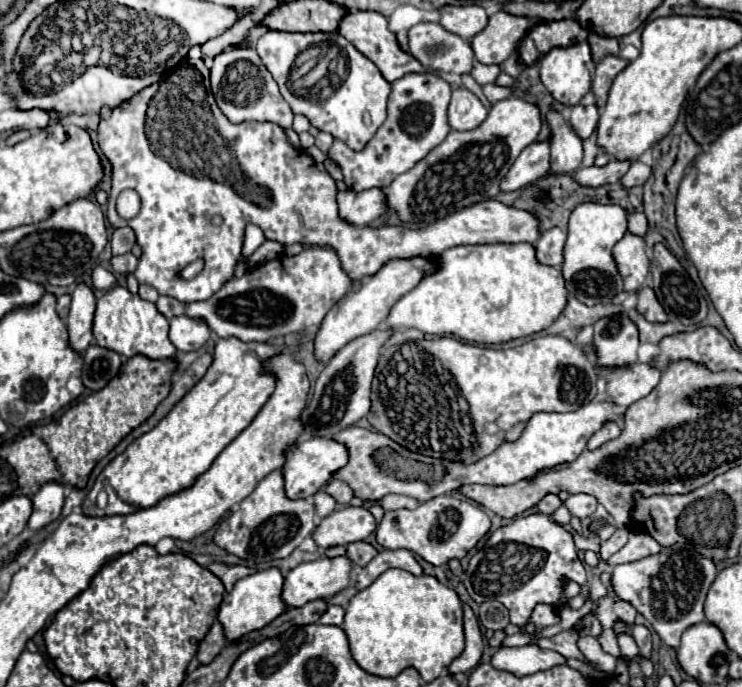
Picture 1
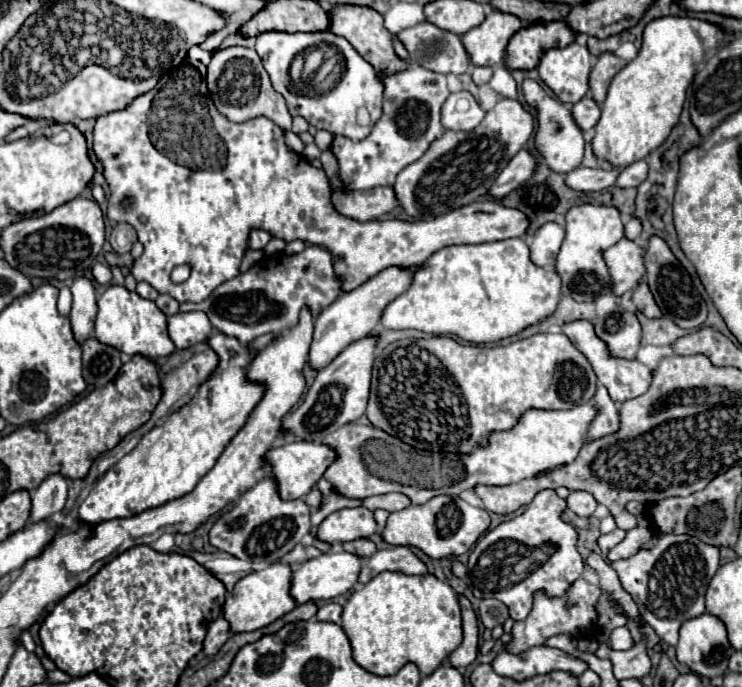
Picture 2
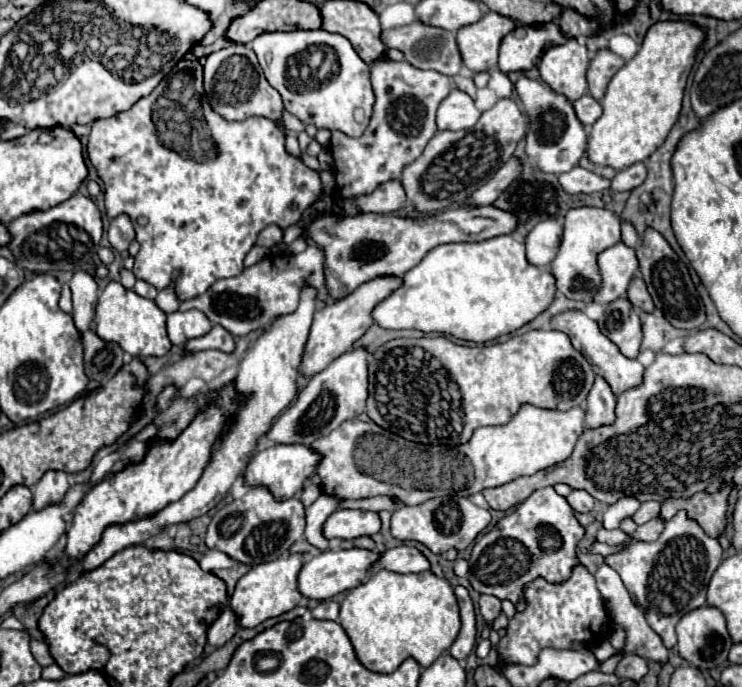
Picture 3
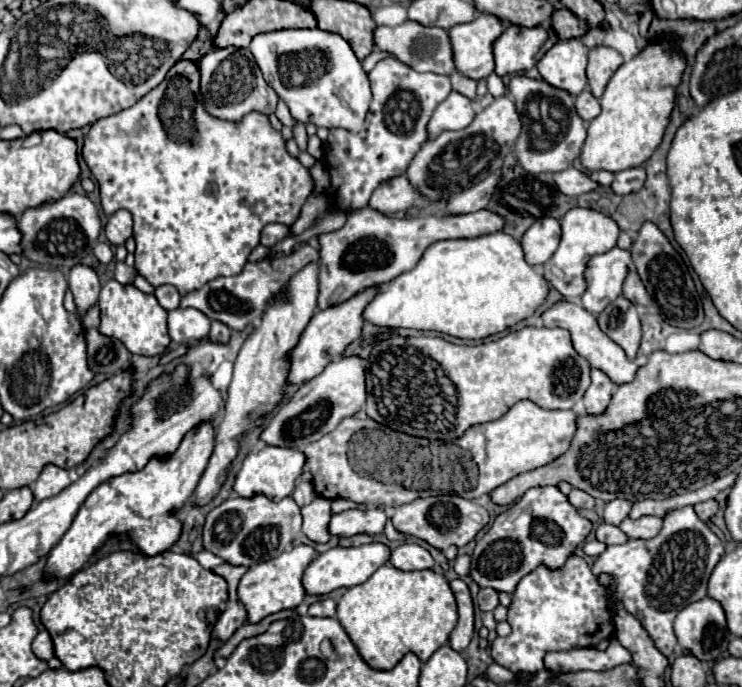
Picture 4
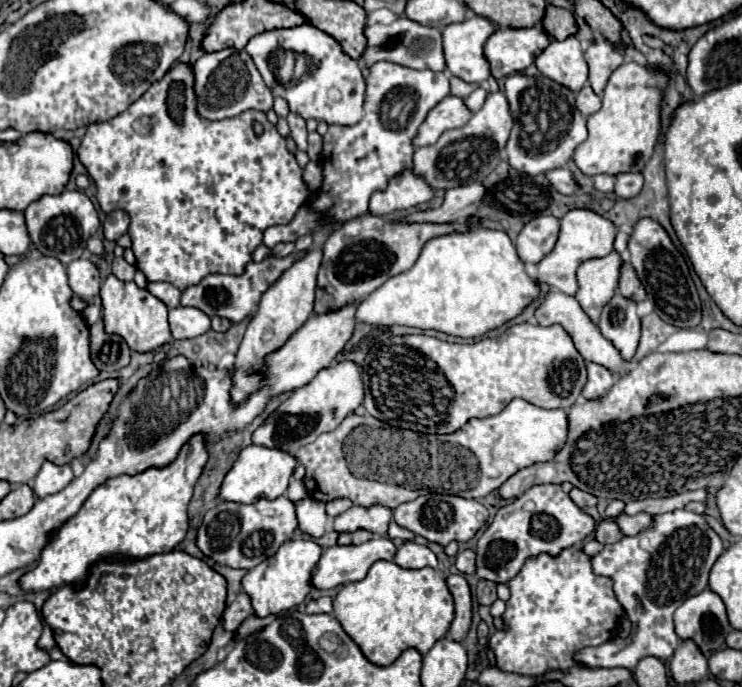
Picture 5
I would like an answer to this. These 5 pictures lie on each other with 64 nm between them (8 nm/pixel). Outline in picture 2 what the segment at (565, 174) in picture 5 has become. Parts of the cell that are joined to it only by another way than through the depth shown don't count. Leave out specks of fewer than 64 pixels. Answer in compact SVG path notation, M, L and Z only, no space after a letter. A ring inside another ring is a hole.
M578 166L576 170L564 176L564 182L568 188L576 192L596 192L596 190L604 190L612 186L616 176L618 176L618 170L606 172L606 170L592 170L592 168Z

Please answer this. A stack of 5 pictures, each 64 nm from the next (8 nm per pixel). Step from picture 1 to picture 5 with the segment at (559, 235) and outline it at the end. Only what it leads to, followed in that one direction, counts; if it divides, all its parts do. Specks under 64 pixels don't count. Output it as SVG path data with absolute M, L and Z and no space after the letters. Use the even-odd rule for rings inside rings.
M536 216L530 224L524 224L514 246L522 262L538 264L556 244L560 222L554 216Z

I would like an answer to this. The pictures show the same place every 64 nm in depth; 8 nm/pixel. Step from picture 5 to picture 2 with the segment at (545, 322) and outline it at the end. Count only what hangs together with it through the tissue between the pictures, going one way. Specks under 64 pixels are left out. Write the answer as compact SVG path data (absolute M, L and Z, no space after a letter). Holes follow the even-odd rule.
M572 320L572 322L566 322L566 324L562 324L562 332L588 358L588 362L592 364L598 380L608 388L608 394L610 394L610 398L614 402L624 402L624 400L640 396L642 392L648 390L650 380L652 380L652 368L644 366L638 360L618 360L616 356L610 356L610 350L606 348L606 342L596 336L594 324L590 320Z

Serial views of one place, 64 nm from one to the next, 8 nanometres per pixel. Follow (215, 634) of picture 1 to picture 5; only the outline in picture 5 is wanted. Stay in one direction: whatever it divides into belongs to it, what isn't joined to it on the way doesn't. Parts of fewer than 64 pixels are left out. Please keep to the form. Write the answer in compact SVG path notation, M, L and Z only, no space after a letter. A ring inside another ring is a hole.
M240 592L236 596L236 600L224 612L224 628L226 630L236 630L250 614L252 614L250 596L246 596L246 592Z

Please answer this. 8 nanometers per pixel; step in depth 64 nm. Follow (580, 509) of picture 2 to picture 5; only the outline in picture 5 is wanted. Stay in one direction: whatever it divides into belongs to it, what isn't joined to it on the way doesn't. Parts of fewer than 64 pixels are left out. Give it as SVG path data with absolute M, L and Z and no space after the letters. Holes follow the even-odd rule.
M572 488L570 492L570 498L580 506L580 508L586 508L586 506L596 506L596 498L590 496L588 492L582 492L580 488Z

